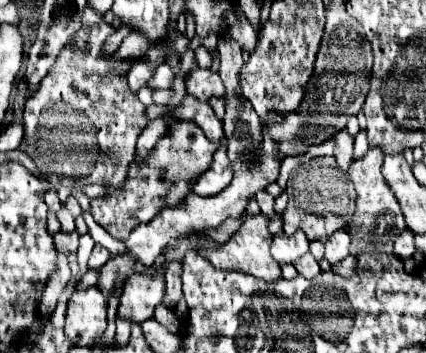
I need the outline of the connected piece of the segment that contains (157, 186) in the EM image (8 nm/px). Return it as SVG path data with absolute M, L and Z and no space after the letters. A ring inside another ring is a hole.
M179 120L171 124L169 134L163 134L157 146L149 150L145 158L141 158L139 154L133 156L121 188L107 184L107 196L91 200L91 214L95 222L101 224L113 238L127 240L131 230L139 222L149 222L163 210L163 206L177 206L185 200L195 180L209 169L213 152L217 148L219 146L207 140L203 130L195 126L195 122Z

